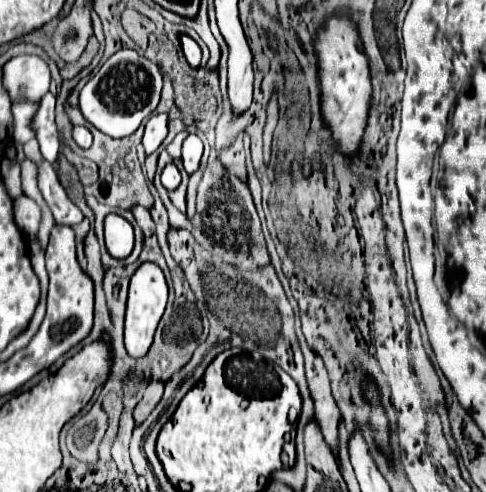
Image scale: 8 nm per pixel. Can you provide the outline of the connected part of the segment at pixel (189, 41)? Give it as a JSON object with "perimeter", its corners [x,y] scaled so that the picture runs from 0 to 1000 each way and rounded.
{"perimeter":[[[370,71],[370,87],[374,87],[374,100],[379,100],[379,112],[383,112],[387,128],[395,136],[412,132],[412,96],[407,96],[407,87],[391,71]]]}

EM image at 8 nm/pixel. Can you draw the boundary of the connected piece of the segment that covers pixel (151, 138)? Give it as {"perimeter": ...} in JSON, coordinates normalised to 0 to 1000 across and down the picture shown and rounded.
{"perimeter":[[[317,230],[300,250],[300,266],[296,266],[296,283],[292,283],[300,315],[317,311],[342,283],[342,274],[346,274],[346,234]]]}

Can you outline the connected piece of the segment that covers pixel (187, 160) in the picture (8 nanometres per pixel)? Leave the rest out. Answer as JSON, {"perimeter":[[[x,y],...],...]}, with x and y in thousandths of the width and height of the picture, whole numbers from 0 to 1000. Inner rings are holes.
{"perimeter":[[[387,274],[379,295],[374,295],[374,331],[387,356],[395,356],[407,339],[412,339],[412,323],[416,323],[416,287],[407,274]]]}

